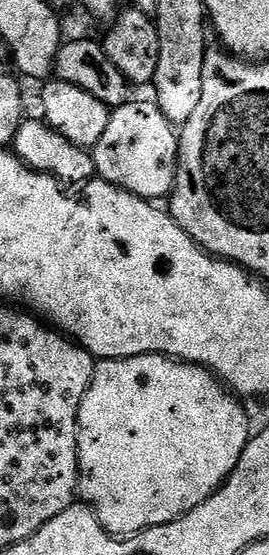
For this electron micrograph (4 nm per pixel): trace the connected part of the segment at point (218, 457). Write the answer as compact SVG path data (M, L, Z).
M140 355L126 359L102 359L94 366L93 380L79 405L79 441L77 442L77 465L79 468L79 499L93 510L94 517L114 537L138 535L147 527L162 527L187 514L203 501L214 495L228 479L243 449L249 443L249 415L240 407L242 404L223 386L217 376L193 363L183 363L167 355Z

